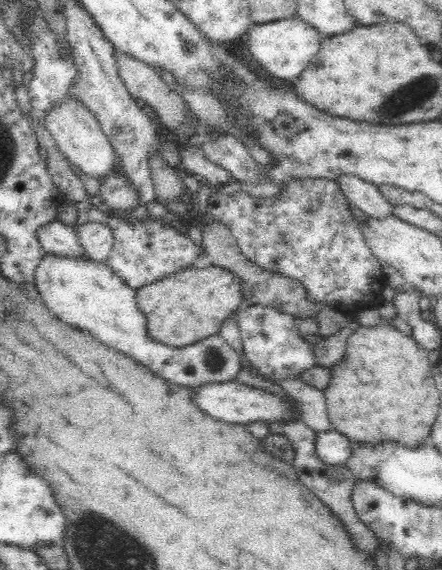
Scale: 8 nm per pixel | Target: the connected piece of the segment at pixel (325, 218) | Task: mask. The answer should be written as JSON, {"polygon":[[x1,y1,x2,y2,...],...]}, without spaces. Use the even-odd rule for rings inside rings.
{"polygon":[[312,178,289,180,280,186,279,196,271,198,256,198,242,189,232,196,212,192,206,209,209,216,228,226,245,259,300,281,312,304,324,304,350,317,360,310,380,307,386,287,382,262,368,247,340,186]]}

